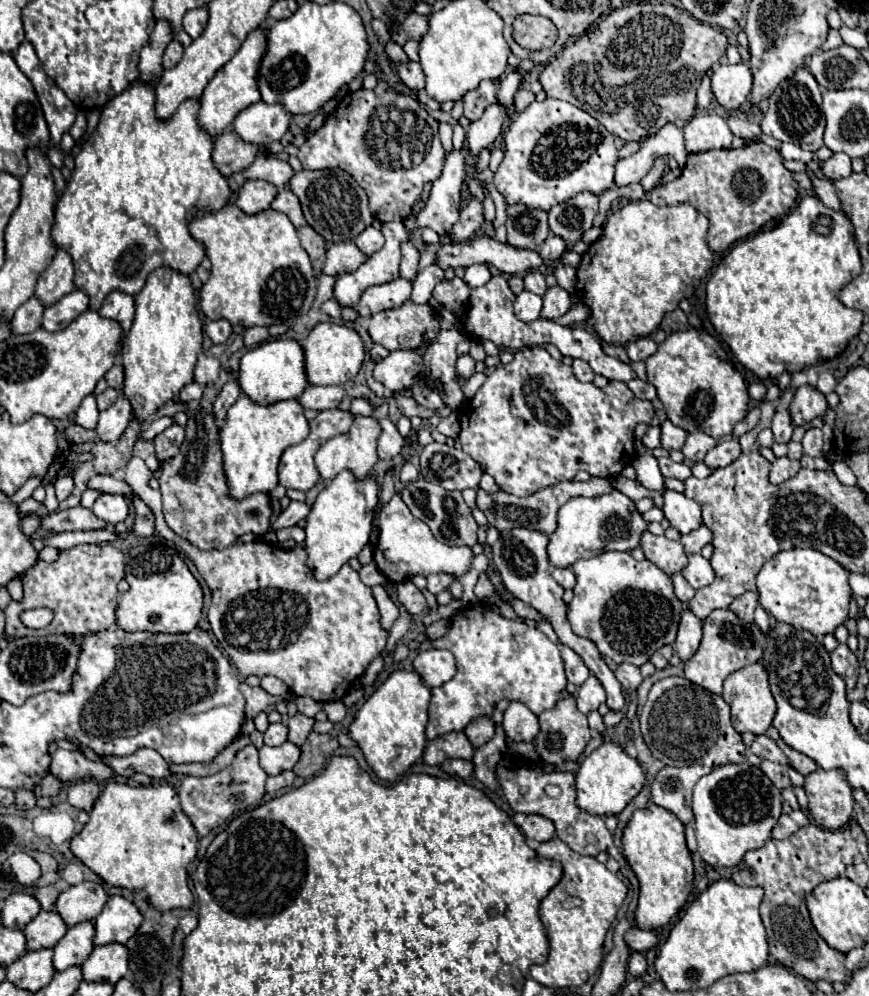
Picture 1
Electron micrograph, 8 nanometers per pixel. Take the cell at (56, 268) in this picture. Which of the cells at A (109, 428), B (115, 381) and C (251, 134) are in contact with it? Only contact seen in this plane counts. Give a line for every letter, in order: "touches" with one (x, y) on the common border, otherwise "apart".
A: apart
B: apart
C: apart

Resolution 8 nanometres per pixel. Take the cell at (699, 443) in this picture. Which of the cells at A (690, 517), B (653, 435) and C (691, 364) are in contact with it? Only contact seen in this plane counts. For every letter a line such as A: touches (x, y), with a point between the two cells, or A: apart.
A: apart
B: apart
C: touches (705, 433)

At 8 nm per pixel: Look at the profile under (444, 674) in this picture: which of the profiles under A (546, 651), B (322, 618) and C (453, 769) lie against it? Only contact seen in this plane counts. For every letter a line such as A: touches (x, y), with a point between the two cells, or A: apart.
A: touches (455, 665)
B: apart
C: apart

